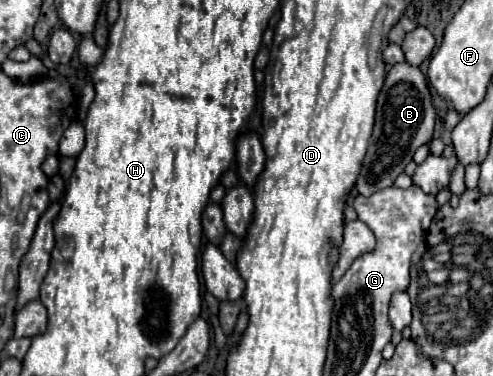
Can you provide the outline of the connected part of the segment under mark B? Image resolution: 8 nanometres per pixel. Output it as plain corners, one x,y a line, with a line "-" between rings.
409,63
393,65
385,77
385,85
377,99
375,129
369,139
369,149
355,185
357,193
369,197
375,191
391,187
395,179
405,171
415,151
431,141
433,127
435,127
435,107
427,75
419,67
413,67

